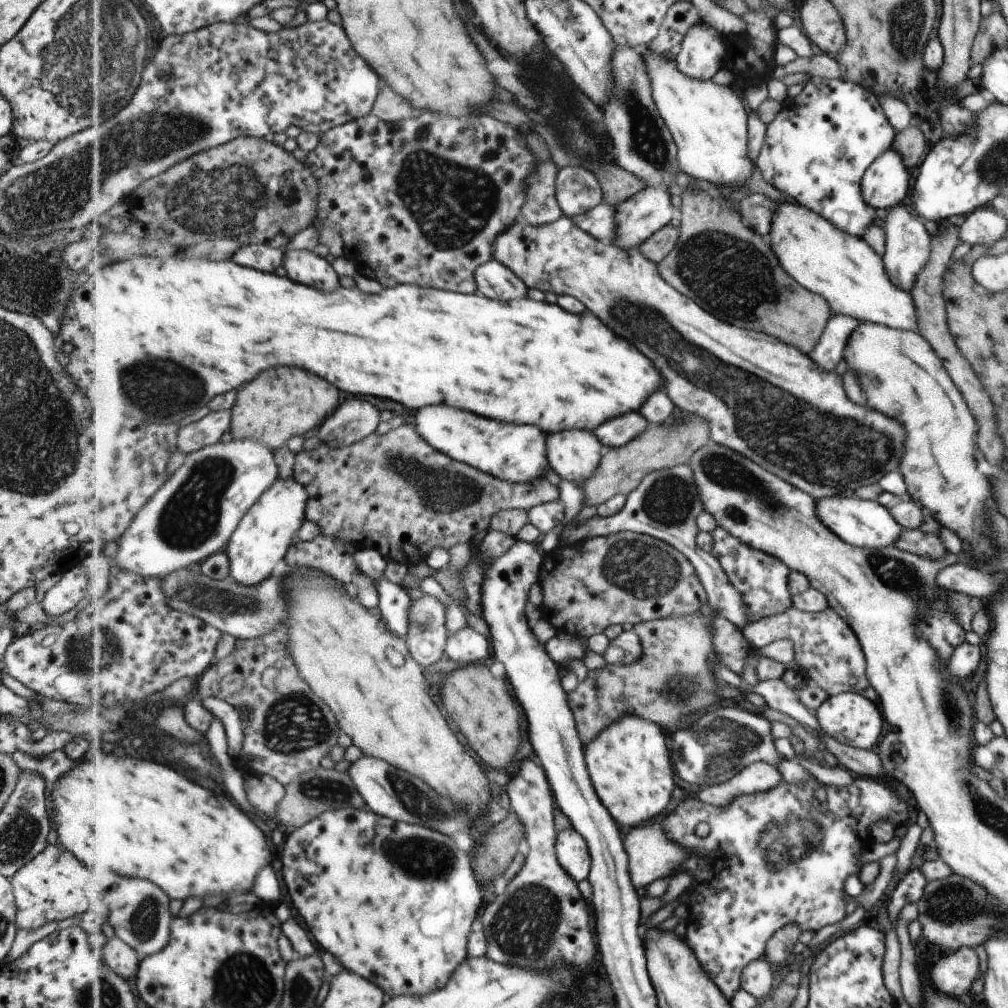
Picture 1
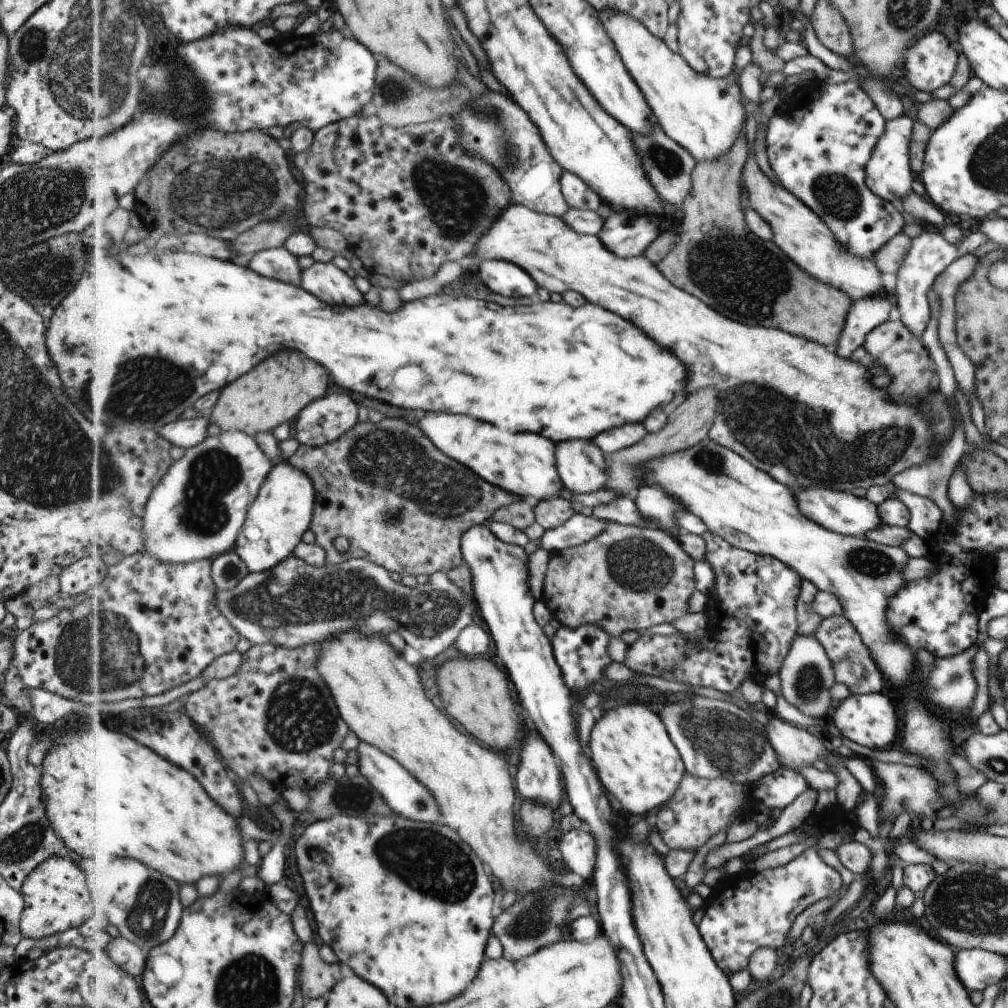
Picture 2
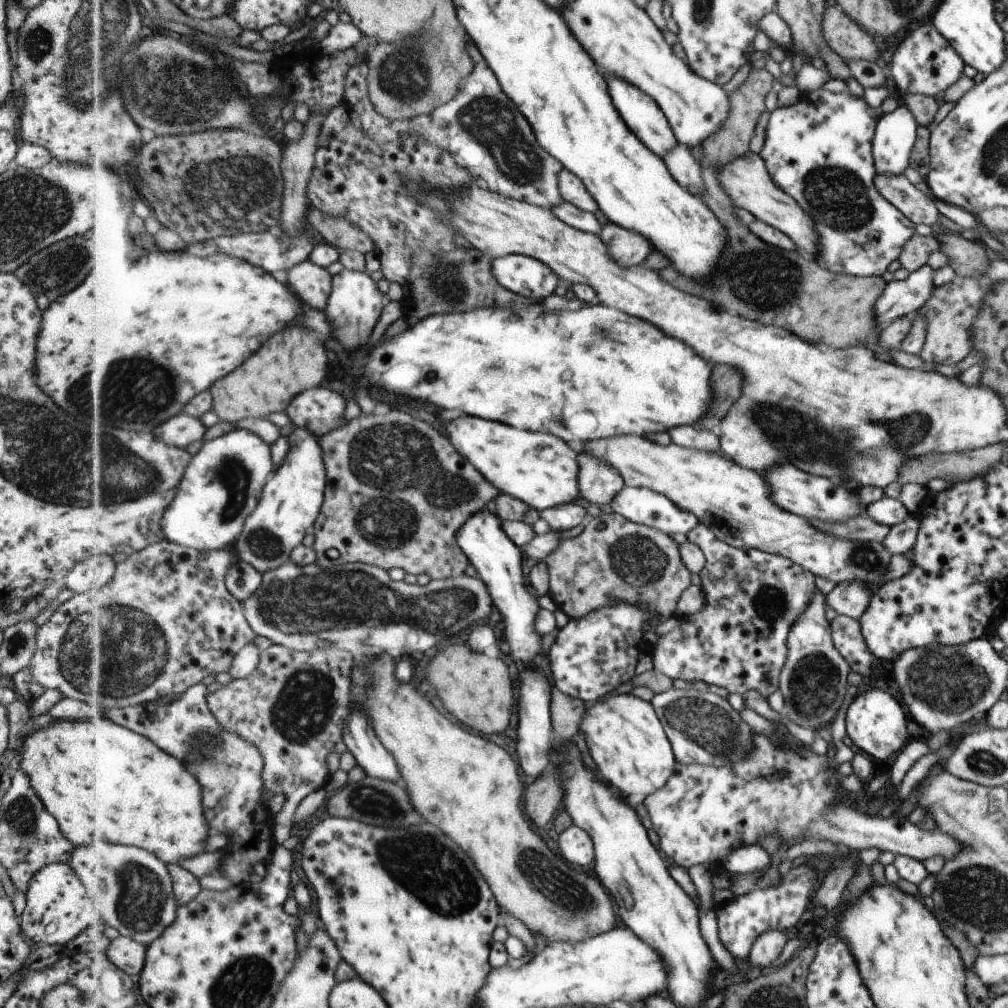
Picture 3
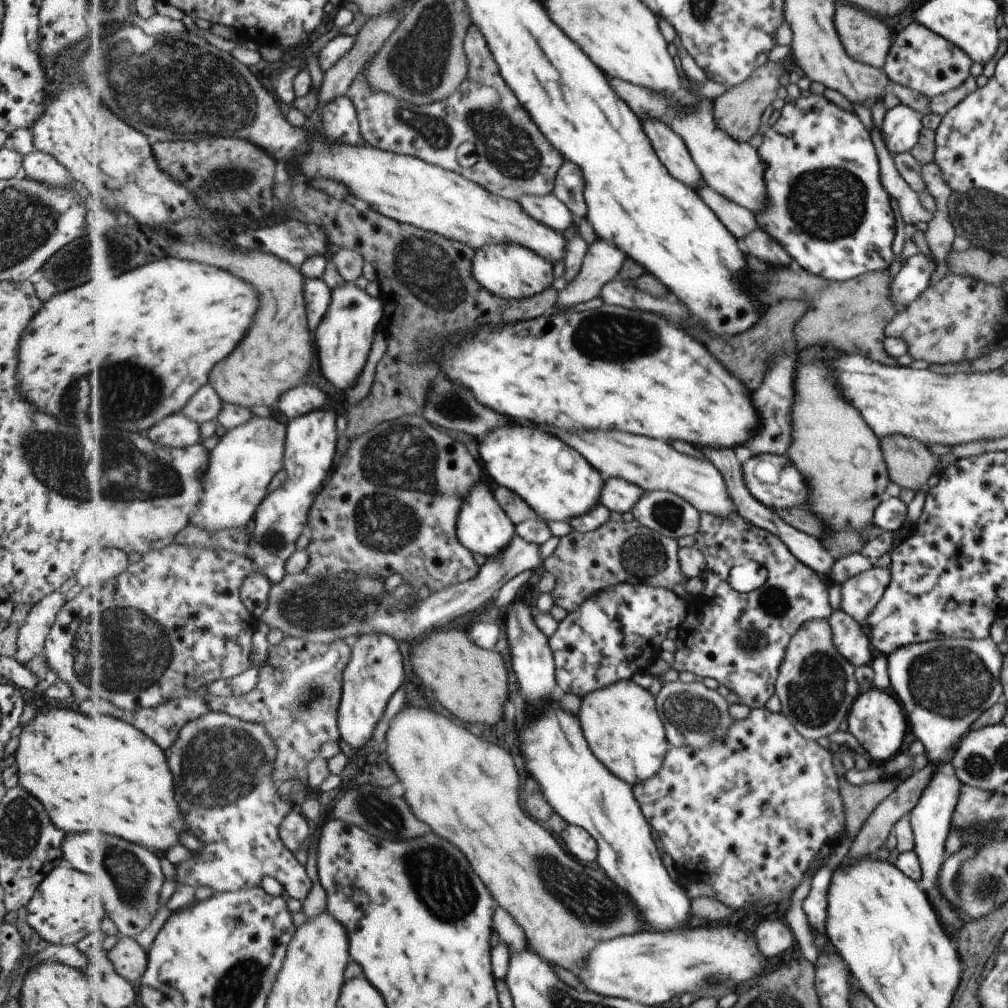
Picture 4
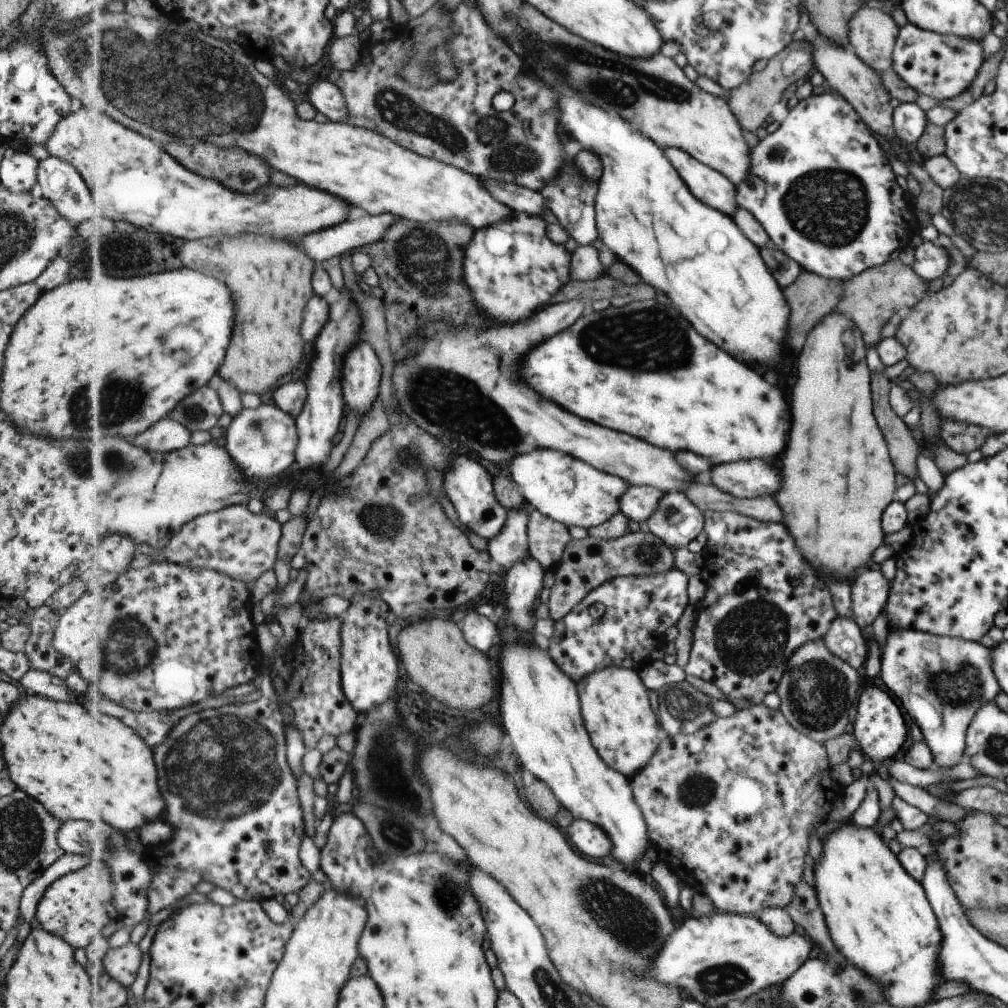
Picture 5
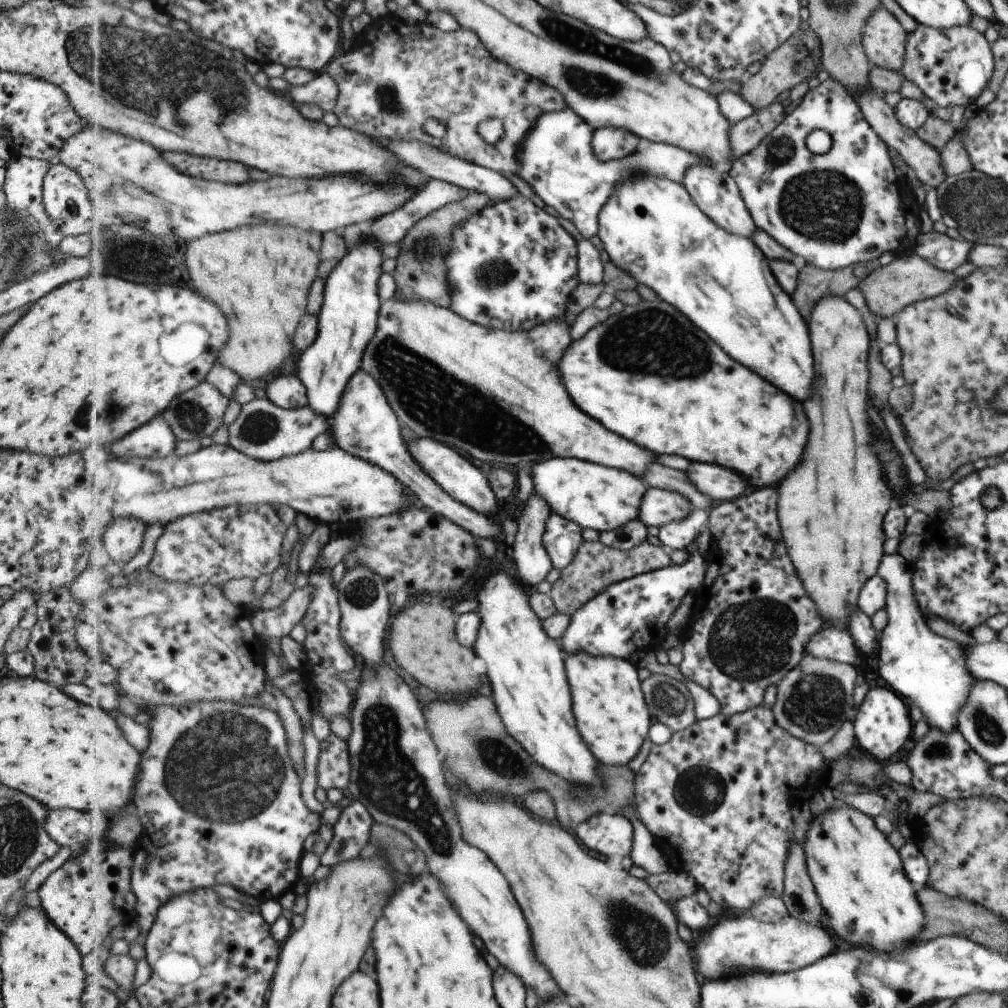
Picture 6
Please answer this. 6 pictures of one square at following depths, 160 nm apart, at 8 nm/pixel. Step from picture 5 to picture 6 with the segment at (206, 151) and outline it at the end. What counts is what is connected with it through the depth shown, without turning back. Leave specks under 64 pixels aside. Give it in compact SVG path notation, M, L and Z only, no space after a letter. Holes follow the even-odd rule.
M165 151L163 156L165 156L167 162L179 169L179 172L192 177L236 185L251 180L247 166L239 161L200 157L179 151Z

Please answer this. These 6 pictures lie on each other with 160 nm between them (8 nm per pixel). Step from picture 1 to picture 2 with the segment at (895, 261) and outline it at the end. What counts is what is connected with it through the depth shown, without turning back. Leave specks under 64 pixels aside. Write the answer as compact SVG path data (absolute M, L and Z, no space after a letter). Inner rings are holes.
M925 227L923 233L916 238L912 238L910 249L904 258L904 263L896 272L896 281L893 294L896 296L900 320L903 325L920 339L927 322L929 322L929 302L927 292L932 288L933 281L941 274L951 262L953 262L959 252L955 244L947 243L935 229Z

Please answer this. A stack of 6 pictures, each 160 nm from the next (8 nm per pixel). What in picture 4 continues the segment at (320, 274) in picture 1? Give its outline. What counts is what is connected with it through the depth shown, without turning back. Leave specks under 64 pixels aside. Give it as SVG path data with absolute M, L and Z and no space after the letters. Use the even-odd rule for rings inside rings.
M349 281L333 290L333 299L326 318L321 321L319 336L319 358L323 374L339 388L353 388L357 378L363 374L369 360L375 334L378 333L379 320L385 315L385 299L371 298L364 289L357 288Z

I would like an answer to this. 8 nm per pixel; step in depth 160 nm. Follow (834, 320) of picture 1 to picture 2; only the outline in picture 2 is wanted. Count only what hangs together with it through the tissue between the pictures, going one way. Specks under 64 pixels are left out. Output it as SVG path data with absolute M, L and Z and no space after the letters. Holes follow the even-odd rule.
M886 288L879 295L865 299L854 300L847 311L842 334L835 345L835 352L839 356L849 357L858 346L864 344L866 334L887 320L889 312L895 308L898 301L896 296L887 293Z

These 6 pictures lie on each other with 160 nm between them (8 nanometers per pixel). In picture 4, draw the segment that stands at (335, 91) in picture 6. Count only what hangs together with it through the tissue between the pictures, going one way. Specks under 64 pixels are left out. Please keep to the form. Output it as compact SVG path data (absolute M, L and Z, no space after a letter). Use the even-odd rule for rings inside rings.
M341 95L325 105L321 116L325 138L330 143L365 143L357 114L354 102L347 95Z

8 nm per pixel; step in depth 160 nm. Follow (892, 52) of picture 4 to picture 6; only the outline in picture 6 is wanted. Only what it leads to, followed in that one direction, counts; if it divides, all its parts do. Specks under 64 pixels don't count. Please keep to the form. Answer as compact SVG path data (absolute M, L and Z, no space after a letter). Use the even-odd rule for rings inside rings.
M917 24L913 32L907 33L906 56L899 72L913 82L926 98L935 102L936 107L945 108L966 107L973 102L987 86L993 69L990 44L970 25L934 29Z

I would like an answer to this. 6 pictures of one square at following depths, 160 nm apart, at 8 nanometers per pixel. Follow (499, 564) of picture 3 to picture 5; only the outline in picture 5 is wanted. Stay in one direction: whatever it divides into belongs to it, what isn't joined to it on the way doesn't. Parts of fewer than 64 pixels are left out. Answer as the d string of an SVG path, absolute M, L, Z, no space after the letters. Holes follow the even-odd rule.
M459 453L459 460L455 459L454 466L443 476L443 489L454 505L459 522L464 524L476 535L485 538L489 542L489 540L494 539L503 530L503 527L506 526L509 511L499 502L494 489L494 477L479 462L473 462L471 458L461 456L461 453Z

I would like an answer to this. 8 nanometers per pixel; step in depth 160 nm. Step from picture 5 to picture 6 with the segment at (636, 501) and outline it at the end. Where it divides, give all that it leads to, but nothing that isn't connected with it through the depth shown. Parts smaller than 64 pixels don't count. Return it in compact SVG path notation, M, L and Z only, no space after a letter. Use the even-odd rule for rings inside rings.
M651 487L643 497L639 520L647 526L663 527L687 519L692 510L694 504L683 493Z

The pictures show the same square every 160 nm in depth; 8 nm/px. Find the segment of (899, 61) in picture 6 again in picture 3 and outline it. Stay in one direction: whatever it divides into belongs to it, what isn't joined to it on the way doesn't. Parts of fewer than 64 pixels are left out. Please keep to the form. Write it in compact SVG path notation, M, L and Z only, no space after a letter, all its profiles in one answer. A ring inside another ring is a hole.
M839 6L827 8L822 17L822 36L833 53L844 60L874 62L877 46L865 29L843 14Z

